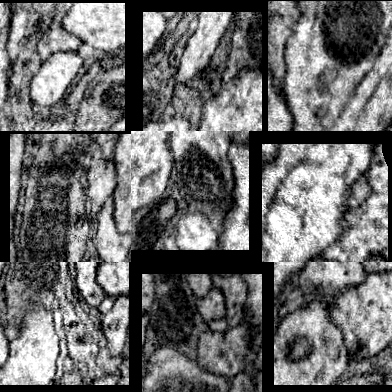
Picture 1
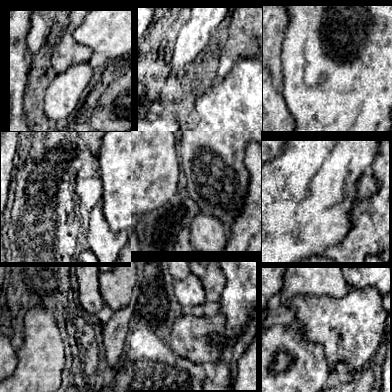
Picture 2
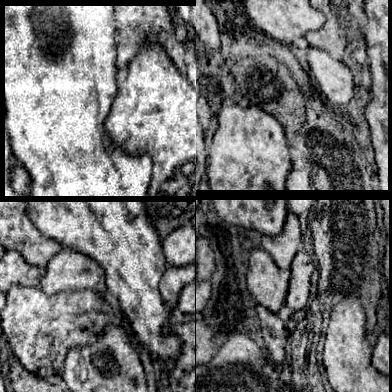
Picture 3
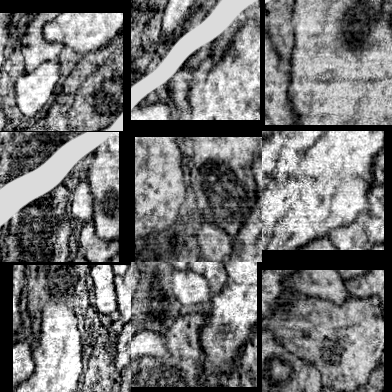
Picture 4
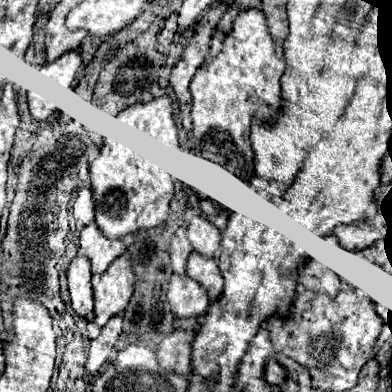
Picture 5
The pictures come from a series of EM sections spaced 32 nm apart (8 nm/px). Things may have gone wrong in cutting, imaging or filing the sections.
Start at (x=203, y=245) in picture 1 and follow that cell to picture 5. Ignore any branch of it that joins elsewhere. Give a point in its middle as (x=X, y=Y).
(x=205, y=237)

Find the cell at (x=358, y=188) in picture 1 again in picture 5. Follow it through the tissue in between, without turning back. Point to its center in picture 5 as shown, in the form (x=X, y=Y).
(x=389, y=168)

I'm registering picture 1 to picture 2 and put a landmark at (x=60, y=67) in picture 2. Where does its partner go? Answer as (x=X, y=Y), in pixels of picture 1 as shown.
(x=45, y=56)

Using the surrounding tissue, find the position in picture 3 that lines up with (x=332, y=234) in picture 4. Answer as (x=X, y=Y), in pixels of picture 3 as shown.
(x=57, y=243)

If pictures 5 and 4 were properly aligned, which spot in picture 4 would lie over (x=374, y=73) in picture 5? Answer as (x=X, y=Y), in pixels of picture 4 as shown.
(x=380, y=84)

